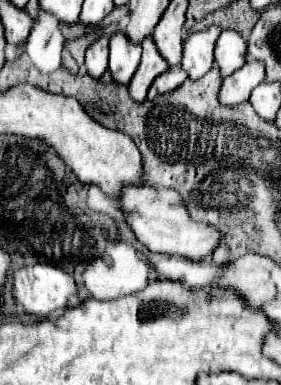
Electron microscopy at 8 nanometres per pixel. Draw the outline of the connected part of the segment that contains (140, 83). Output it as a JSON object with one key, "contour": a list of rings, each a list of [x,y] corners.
{"contour":[[[146,38],[146,42],[142,42],[142,62],[130,82],[130,98],[138,104],[142,104],[146,100],[148,88],[154,82],[154,78],[158,78],[162,72],[166,72],[170,66],[166,66],[166,60],[160,58],[152,38]]]}

